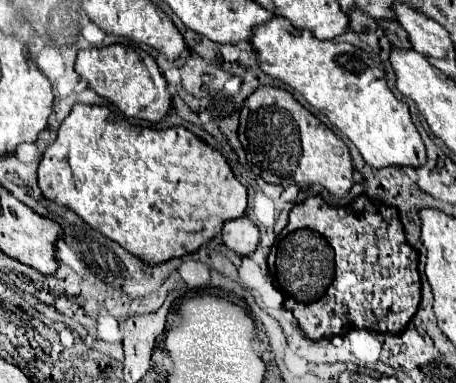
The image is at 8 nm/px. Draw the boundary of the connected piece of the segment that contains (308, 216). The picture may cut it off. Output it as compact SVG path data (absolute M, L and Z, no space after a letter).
M312 196L292 208L290 222L280 236L284 238L300 228L310 228L320 236L326 236L336 252L336 274L322 300L316 300L314 304L300 304L292 298L286 300L286 308L292 310L300 330L310 340L346 336L346 332L352 330L400 334L418 310L420 274L418 252L406 242L398 212L364 196L358 198L358 212L350 208L328 206L322 198Z

